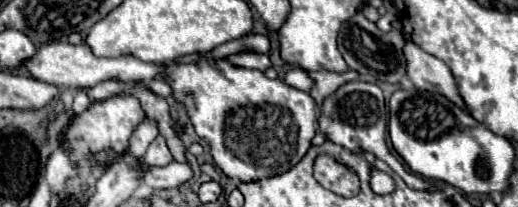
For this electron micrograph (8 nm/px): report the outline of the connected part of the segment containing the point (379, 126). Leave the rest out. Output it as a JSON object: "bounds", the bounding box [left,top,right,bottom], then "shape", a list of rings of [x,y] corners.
{"bounds":[317,81,442,191],"shape":[[[347,81],[345,85],[341,85],[333,95],[323,99],[323,105],[319,107],[319,115],[317,115],[317,131],[325,135],[327,141],[333,141],[353,153],[361,153],[361,151],[371,151],[375,153],[379,159],[387,161],[391,165],[391,169],[411,187],[411,189],[423,189],[423,191],[439,191],[442,188],[439,185],[413,175],[411,171],[405,171],[405,167],[401,165],[401,161],[397,157],[393,157],[387,149],[385,143],[385,127],[387,127],[387,109],[385,109],[385,99],[381,89],[375,83],[365,83],[365,81]]]}

